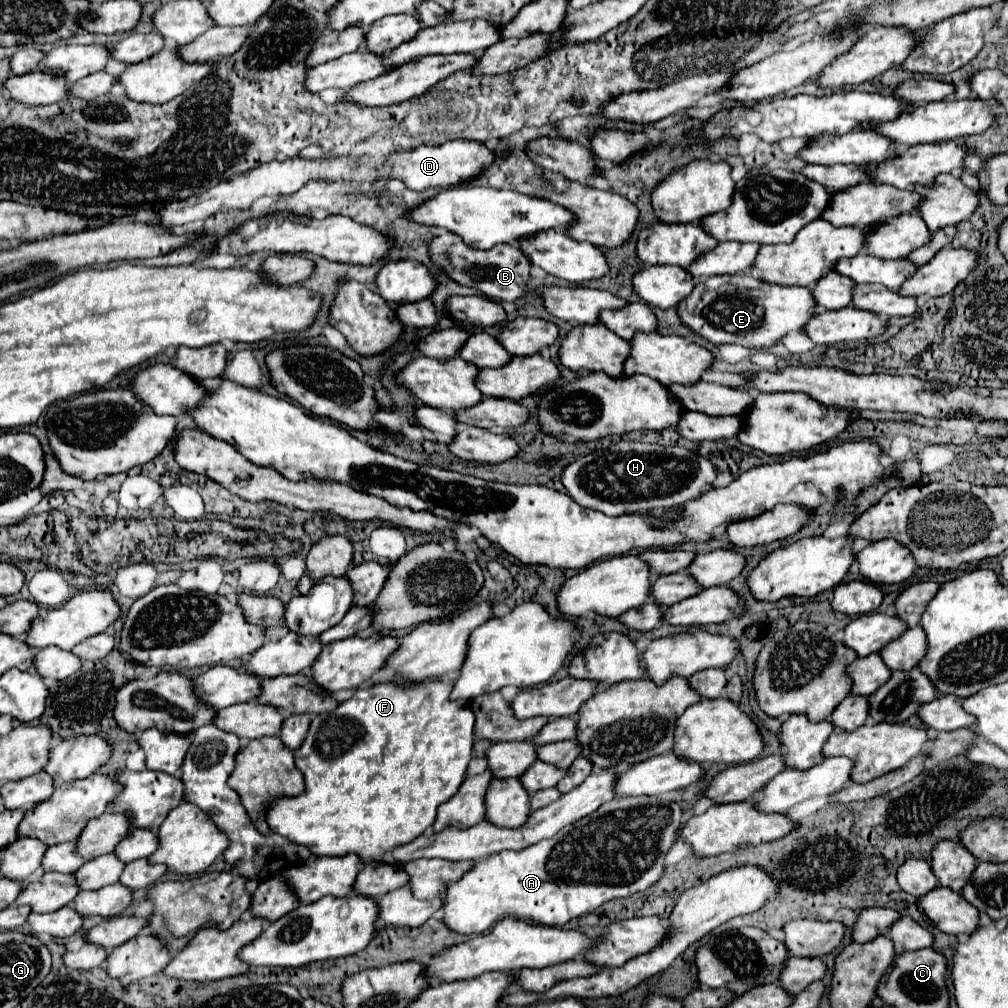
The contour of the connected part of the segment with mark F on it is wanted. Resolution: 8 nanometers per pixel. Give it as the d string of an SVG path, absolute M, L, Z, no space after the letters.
M442 680L416 682L416 684L410 684L408 688L404 688L402 684L396 684L396 682L386 682L386 684L374 684L374 686L368 686L368 688L358 688L354 692L354 696L350 700L342 702L334 712L318 714L310 724L310 732L308 732L304 744L294 754L296 756L296 766L304 774L306 790L304 790L302 796L278 798L270 804L270 810L266 812L266 820L268 820L270 828L274 832L278 832L280 836L286 836L288 840L296 842L296 844L308 846L318 856L336 856L336 854L342 856L342 854L348 854L348 852L356 852L362 860L380 860L392 846L406 844L406 842L414 840L416 836L420 836L422 832L426 832L436 820L438 806L444 804L450 796L454 796L456 790L460 788L460 784L464 782L466 768L468 768L468 762L472 758L474 714L470 712L470 708L466 706L464 700L452 702L450 692L452 692L452 684L442 682Z

